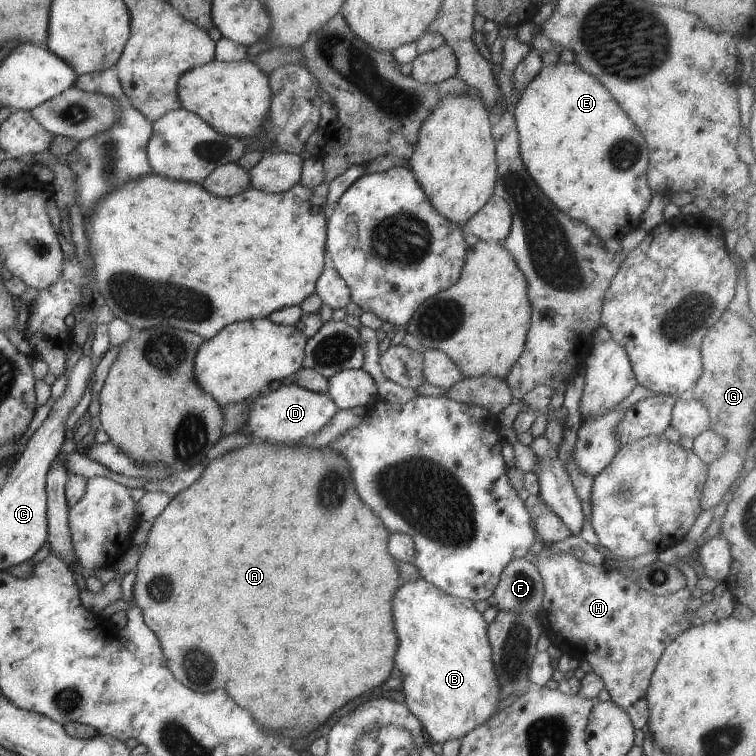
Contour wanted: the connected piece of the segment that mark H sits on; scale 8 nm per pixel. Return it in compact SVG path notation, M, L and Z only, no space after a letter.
M544 546L534 556L534 566L544 585L540 605L542 633L562 654L573 655L577 660L587 663L590 670L601 678L604 689L610 695L610 700L627 713L633 728L644 730L648 721L645 696L651 674L669 642L692 626L692 617L695 616L695 612L703 605L703 602L700 598L693 598L687 588L669 595L651 595L617 569L604 567L603 564L587 565L576 560L572 555L564 553L547 555L547 549L547 546Z

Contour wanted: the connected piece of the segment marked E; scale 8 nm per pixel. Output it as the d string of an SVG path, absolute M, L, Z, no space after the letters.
M560 62L549 65L543 64L533 80L522 90L517 102L510 105L510 109L514 115L518 132L518 149L523 166L535 181L538 189L550 200L553 206L565 213L568 218L583 222L603 242L611 238L621 240L625 234L639 228L641 213L648 207L653 193L646 181L648 150L639 129L630 121L623 109L614 101L611 93L597 80L597 77L586 73L574 62L568 64Z

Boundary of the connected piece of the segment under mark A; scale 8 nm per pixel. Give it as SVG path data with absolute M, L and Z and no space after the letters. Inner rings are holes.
M253 440L247 446L243 448L235 448L230 452L227 452L221 458L215 458L209 460L209 464L205 466L205 470L201 472L197 480L193 482L190 486L187 486L185 490L179 492L176 496L171 498L171 502L155 516L155 519L151 522L151 529L149 530L147 540L142 546L141 554L139 554L139 561L137 562L137 567L134 569L135 580L133 581L132 590L132 601L133 606L141 610L142 618L145 625L157 636L157 641L161 646L161 653L163 658L165 658L165 664L167 664L167 669L173 677L183 684L185 688L193 690L193 692L209 692L209 690L215 690L215 688L233 688L235 694L231 694L237 702L237 706L245 708L251 712L253 720L263 724L263 726L281 726L281 728L270 728L271 730L287 731L290 737L305 737L307 734L315 731L317 726L323 725L323 722L329 718L331 712L335 712L337 708L341 708L347 700L359 696L361 692L381 684L391 668L393 668L393 656L395 656L395 648L397 648L397 636L395 636L395 630L393 630L393 620L391 620L391 598L395 594L395 590L403 584L402 580L399 580L399 574L397 572L396 561L387 553L387 530L382 525L381 520L367 508L361 504L355 488L353 486L352 478L349 474L349 466L345 464L345 460L341 458L341 454L337 454L335 450L327 448L327 446L319 448L307 448L307 446L301 446L299 444L291 445L290 447L286 445L278 445L270 442L260 442Z

